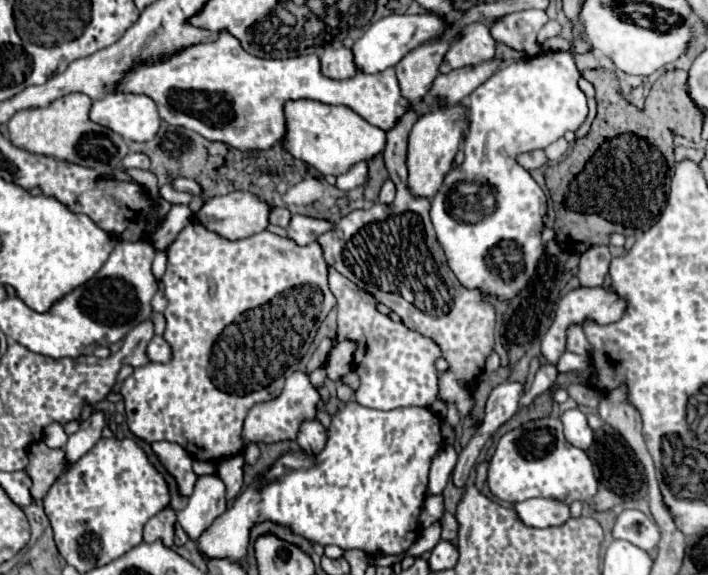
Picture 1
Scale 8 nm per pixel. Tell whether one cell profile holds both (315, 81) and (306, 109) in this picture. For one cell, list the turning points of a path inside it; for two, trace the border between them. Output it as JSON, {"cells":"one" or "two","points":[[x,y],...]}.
{"cells":"two","points":[[281,143],[282,138],[285,138],[285,103],[299,99],[315,100],[327,105],[348,106],[356,114],[362,116],[366,122],[383,130]]}

